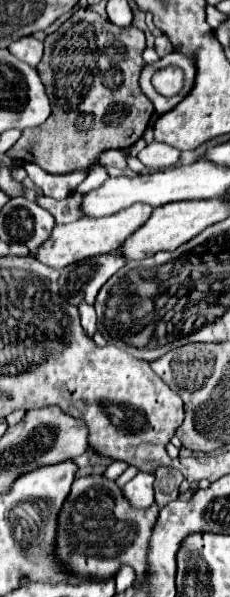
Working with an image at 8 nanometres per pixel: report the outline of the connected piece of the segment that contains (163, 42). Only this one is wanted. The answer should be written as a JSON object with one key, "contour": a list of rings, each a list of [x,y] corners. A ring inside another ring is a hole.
{"contour":[[[159,35],[159,37],[155,37],[155,51],[159,53],[159,57],[164,57],[165,55],[173,52],[173,50],[174,47],[166,35]]]}

